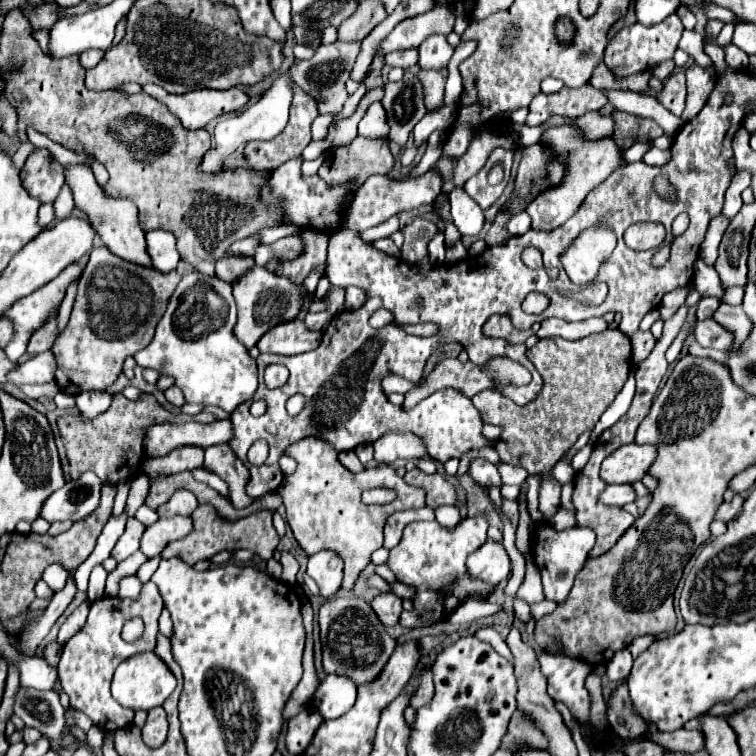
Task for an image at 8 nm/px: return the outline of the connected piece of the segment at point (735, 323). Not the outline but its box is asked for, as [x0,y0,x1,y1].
[714,302,752,350]

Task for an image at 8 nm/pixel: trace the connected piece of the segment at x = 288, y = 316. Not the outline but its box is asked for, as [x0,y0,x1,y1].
[232,264,302,348]

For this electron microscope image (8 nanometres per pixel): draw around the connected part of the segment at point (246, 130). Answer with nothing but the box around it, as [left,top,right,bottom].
[198,74,292,174]

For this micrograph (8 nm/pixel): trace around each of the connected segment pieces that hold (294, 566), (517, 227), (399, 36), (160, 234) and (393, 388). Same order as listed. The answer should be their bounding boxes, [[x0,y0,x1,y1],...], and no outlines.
[[280,551,300,586],[506,211,531,236],[374,4,454,56],[146,230,180,272],[382,372,414,394]]

